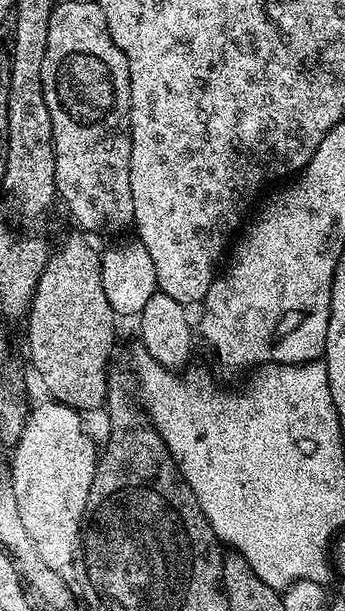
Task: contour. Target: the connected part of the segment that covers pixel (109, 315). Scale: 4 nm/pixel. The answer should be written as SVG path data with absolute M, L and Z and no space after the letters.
M75 232L60 247L53 249L44 265L42 276L32 297L32 306L26 315L28 322L28 354L40 382L55 401L81 412L96 410L108 401L108 376L112 349L116 346L118 315L112 310L102 288L101 251L95 250L83 233Z

